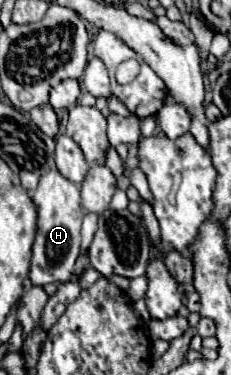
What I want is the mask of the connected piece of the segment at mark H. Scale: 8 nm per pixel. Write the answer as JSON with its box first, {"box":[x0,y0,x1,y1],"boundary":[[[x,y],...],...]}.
{"box":[30,169,84,285],"boundary":[[[52,169],[44,177],[40,177],[32,201],[38,209],[38,231],[32,245],[30,281],[32,285],[64,283],[72,277],[72,269],[80,253],[80,223],[84,217],[84,211],[80,207],[80,189]]]}

